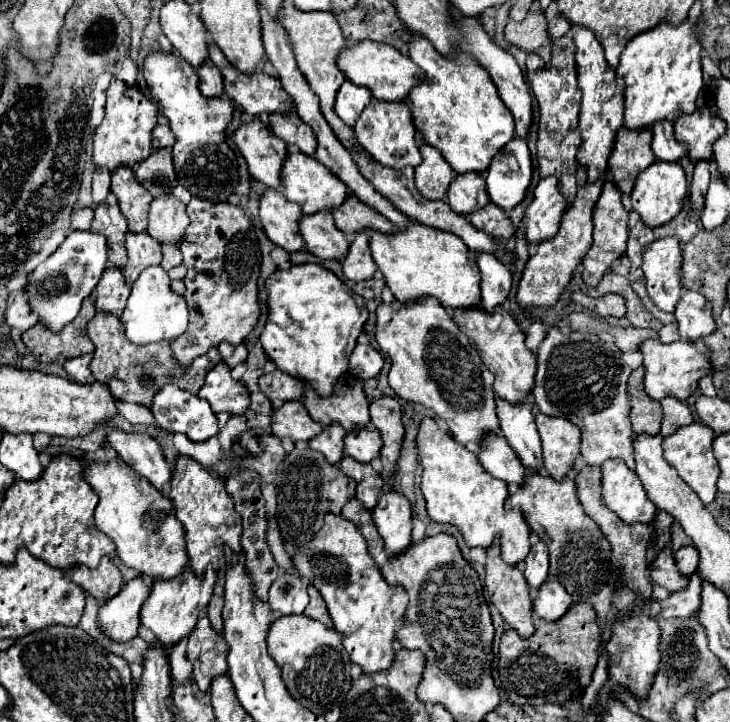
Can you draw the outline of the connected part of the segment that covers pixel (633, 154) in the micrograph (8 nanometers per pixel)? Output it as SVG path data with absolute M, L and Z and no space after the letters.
M622 128L616 136L616 146L608 160L608 170L612 172L616 186L624 196L630 196L638 172L656 162L656 156L650 150L650 142L650 130L632 132Z

